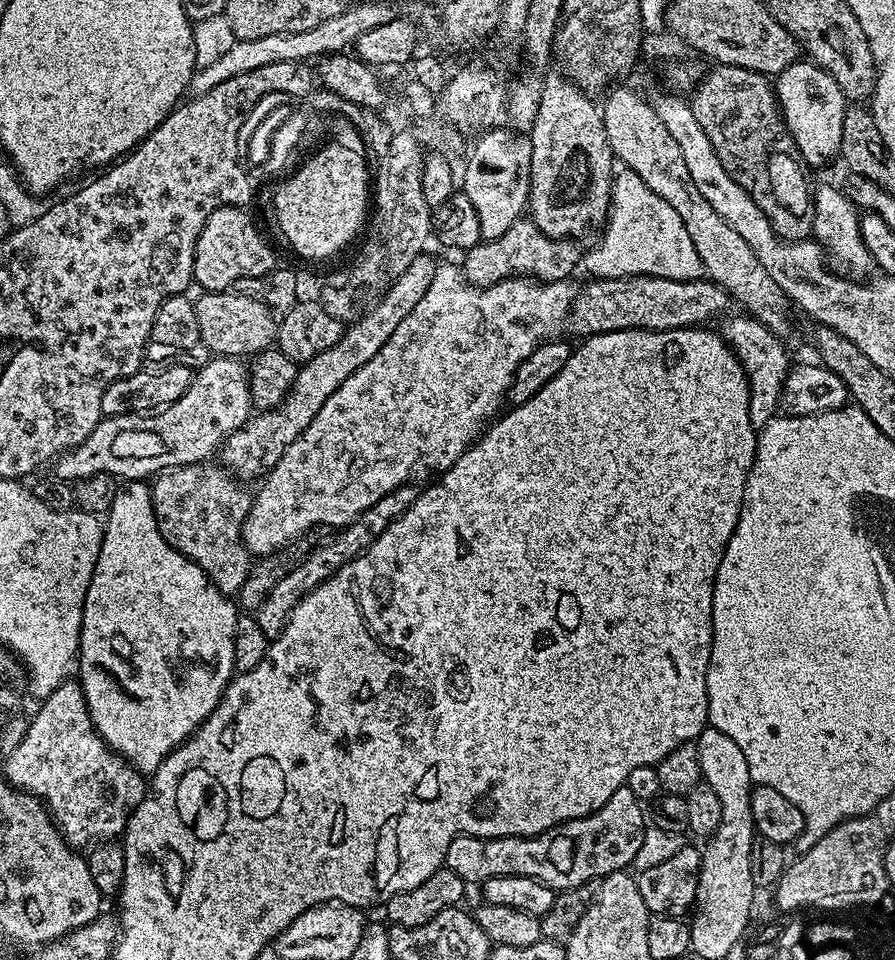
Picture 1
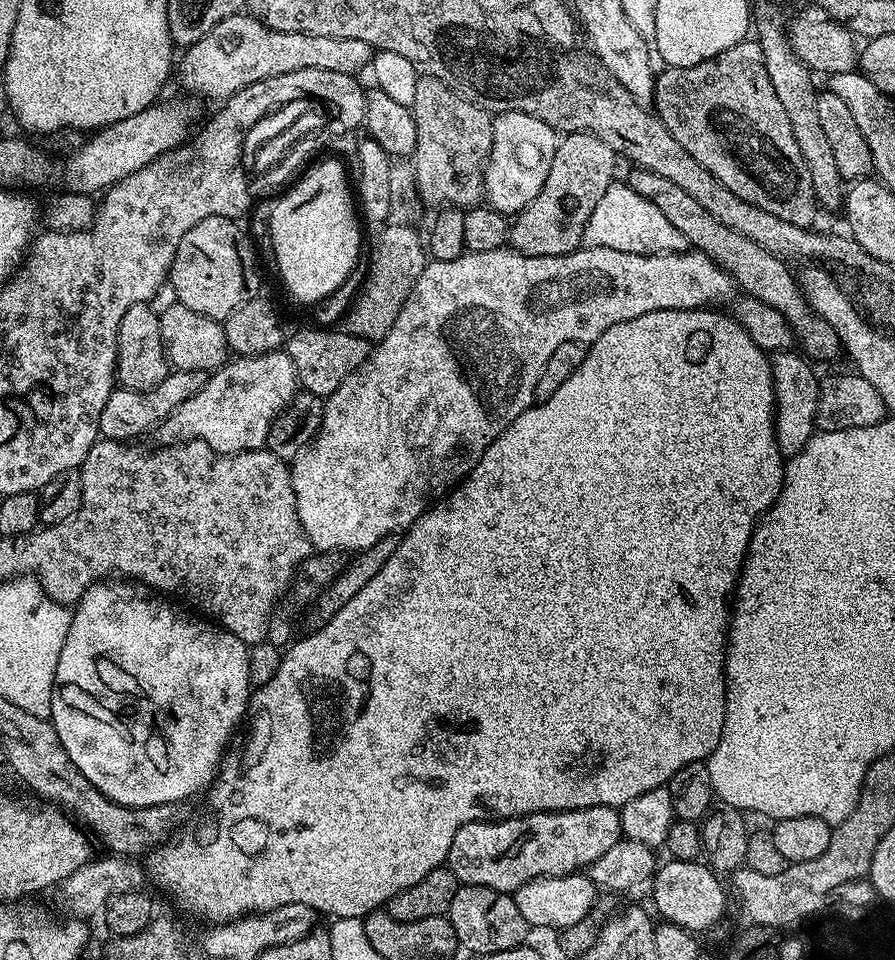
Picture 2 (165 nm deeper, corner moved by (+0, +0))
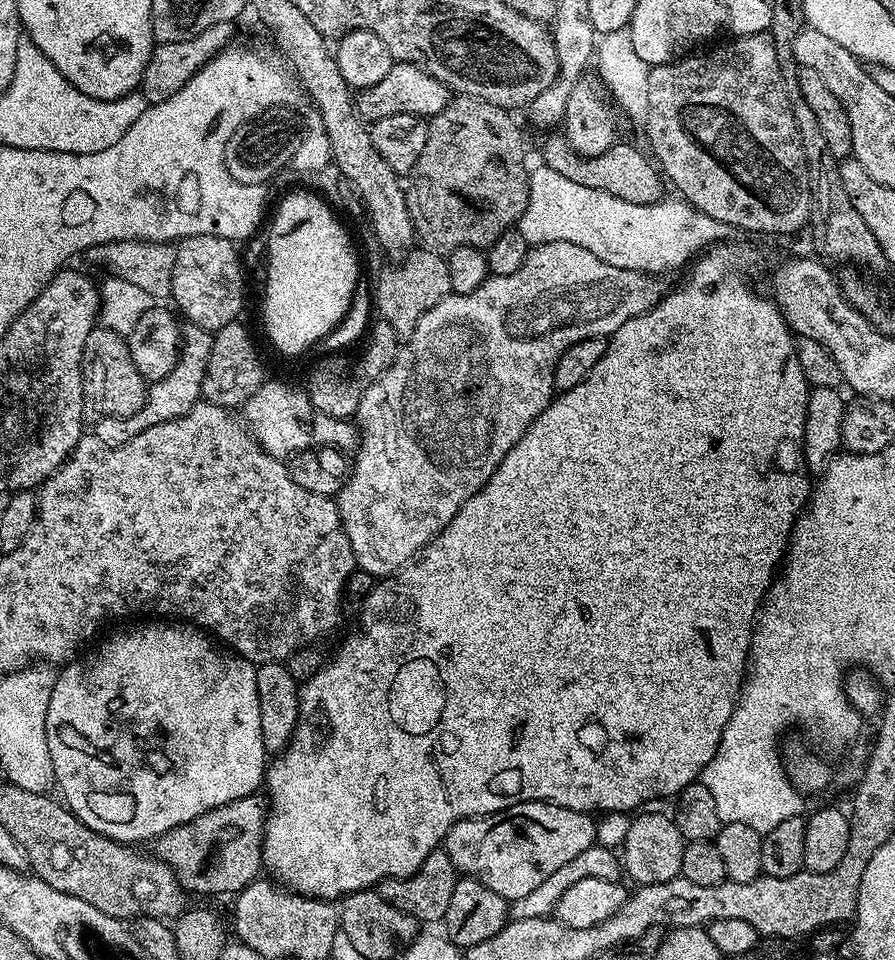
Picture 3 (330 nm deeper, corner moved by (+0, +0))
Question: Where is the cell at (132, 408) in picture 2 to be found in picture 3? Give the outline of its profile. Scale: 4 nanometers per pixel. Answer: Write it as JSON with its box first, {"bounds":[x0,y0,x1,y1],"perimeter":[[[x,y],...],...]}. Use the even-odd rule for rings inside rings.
{"bounds":[94,324,213,446],"perimeter":[[[188,324],[182,332],[182,343],[180,345],[180,357],[174,366],[174,370],[170,370],[170,374],[166,374],[166,378],[154,380],[148,384],[148,397],[146,402],[142,402],[142,410],[138,410],[129,416],[101,416],[95,421],[96,428],[94,434],[98,438],[98,442],[102,442],[102,446],[126,446],[126,442],[130,442],[130,438],[138,438],[138,434],[142,434],[142,430],[150,430],[150,426],[159,426],[161,422],[174,422],[174,418],[182,418],[182,414],[190,414],[190,410],[194,410],[194,406],[201,403],[202,400],[202,382],[206,378],[206,362],[210,362],[210,350],[212,349],[213,333],[207,328],[200,328],[197,324]]]}

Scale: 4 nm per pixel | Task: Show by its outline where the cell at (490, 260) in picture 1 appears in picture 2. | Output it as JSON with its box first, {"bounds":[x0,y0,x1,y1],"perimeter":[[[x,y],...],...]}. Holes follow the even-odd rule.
{"bounds":[508,132,618,256],"perimeter":[[[570,132],[561,135],[545,185],[538,192],[538,196],[511,221],[508,244],[516,251],[531,256],[565,256],[576,251],[584,244],[584,227],[590,220],[590,214],[594,214],[594,206],[602,202],[602,194],[606,194],[608,187],[617,179],[616,160],[618,161],[618,153],[594,134]]]}

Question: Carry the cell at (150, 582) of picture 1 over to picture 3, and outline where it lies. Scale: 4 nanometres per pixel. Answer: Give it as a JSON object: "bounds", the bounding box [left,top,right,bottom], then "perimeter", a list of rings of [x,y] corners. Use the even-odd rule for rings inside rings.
{"bounds":[46,622,266,846],"perimeter":[[[184,622],[156,623],[160,624],[140,624],[106,641],[89,660],[76,658],[63,665],[54,682],[50,706],[46,710],[46,746],[50,750],[54,784],[57,789],[60,787],[59,795],[63,803],[82,823],[90,826],[90,830],[129,846],[139,845],[139,840],[155,841],[157,836],[174,830],[174,826],[182,826],[190,822],[190,818],[206,814],[206,810],[251,796],[257,791],[256,787],[259,784],[261,787],[266,780],[266,753],[262,742],[262,718],[258,710],[257,665],[244,656],[225,650],[211,635],[195,626]]]}

